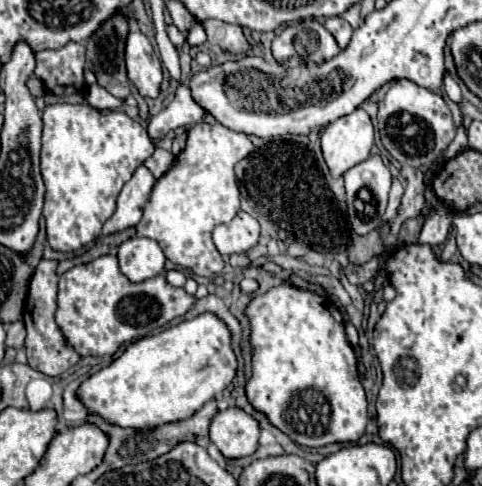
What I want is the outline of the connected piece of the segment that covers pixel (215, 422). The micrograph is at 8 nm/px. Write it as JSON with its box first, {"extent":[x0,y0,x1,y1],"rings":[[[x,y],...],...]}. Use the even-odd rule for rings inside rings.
{"extent":[209,408,259,460],"rings":[[[227,408],[211,420],[209,438],[227,460],[251,456],[257,450],[259,424],[243,410]]]}

